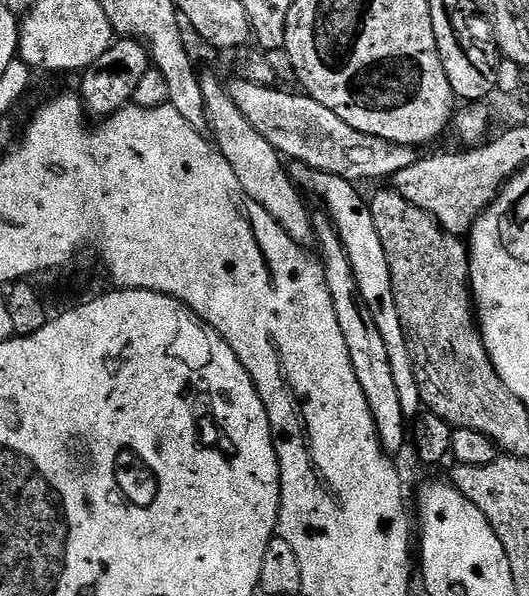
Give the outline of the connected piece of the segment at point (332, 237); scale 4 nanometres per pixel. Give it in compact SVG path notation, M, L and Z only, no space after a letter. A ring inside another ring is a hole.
M315 211L312 212L311 222L315 232L313 245L314 248L319 248L317 256L323 267L329 295L333 299L333 311L341 326L345 348L349 351L349 363L353 363L353 375L357 375L357 383L361 383L361 391L365 391L365 403L369 405L369 415L373 415L380 447L388 455L396 455L395 453L402 451L403 444L408 444L409 417L404 413L401 398L397 395L397 383L393 380L393 367L389 363L385 339L377 322L373 320L369 307L365 307L365 299L361 299L353 266L349 264L349 255L345 255L345 243L341 243L341 235L337 235L337 227L331 222L331 216L325 211Z

